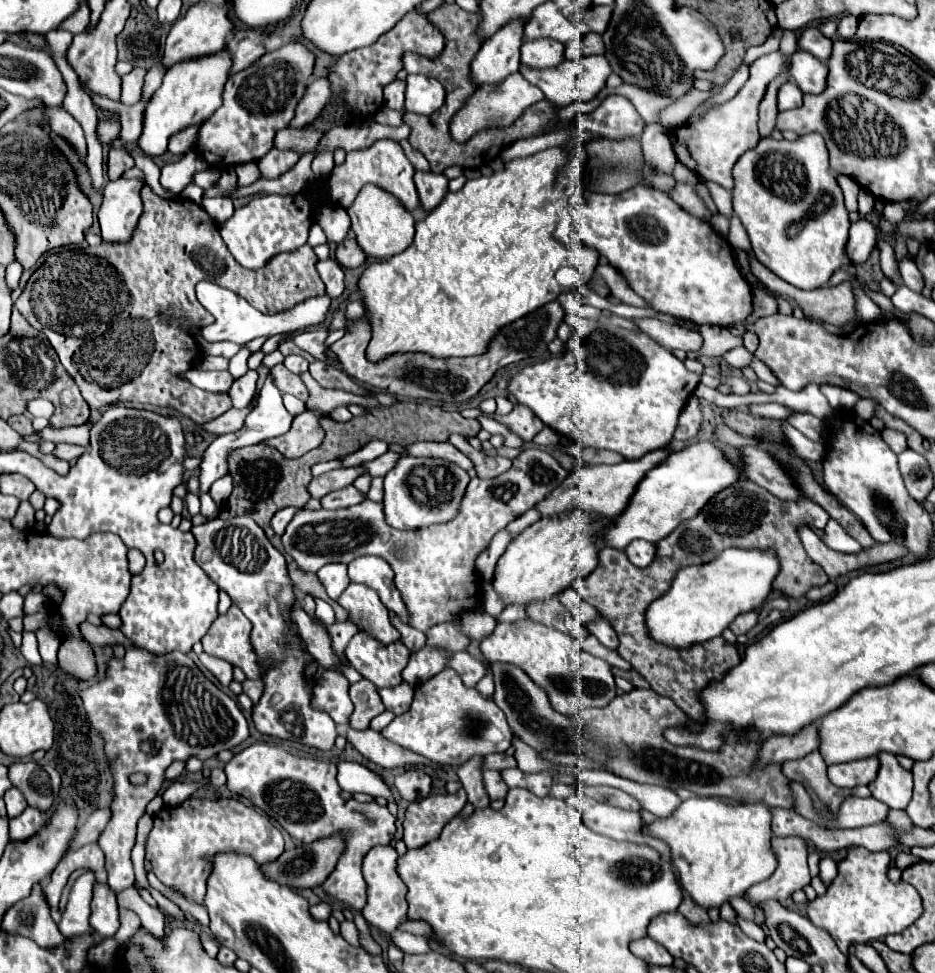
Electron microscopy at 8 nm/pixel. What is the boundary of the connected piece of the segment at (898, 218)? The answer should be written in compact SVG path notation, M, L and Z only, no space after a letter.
M886 201L883 216L893 225L898 225L905 217L905 208L899 202Z

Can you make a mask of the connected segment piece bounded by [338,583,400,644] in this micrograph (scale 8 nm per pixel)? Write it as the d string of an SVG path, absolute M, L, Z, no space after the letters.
M350 583L338 599L338 603L351 616L349 621L358 624L362 632L370 632L380 642L396 642L398 630L390 624L388 610L382 606L378 594L364 584Z

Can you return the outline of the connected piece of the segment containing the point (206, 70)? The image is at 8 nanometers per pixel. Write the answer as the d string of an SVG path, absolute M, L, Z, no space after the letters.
M220 50L216 54L208 54L202 58L188 58L186 62L176 62L166 72L162 86L152 94L148 102L144 128L138 138L140 150L144 150L148 156L158 156L166 152L168 138L172 134L190 124L208 120L210 114L214 114L222 106L222 90L228 80L230 66L232 58L228 50Z

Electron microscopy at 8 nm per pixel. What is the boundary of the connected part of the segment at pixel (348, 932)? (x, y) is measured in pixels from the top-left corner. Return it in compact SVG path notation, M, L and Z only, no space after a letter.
M345 920L340 925L340 934L352 946L359 947L359 932L353 921Z

